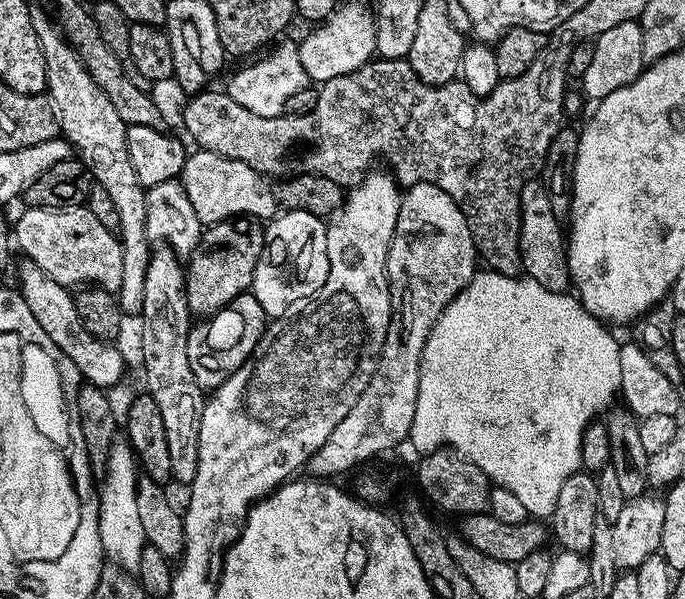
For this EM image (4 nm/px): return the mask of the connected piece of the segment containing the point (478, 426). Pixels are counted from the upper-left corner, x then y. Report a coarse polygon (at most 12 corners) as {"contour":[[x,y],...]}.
{"contour":[[477,271],[420,355],[410,444],[551,517],[621,341]]}

